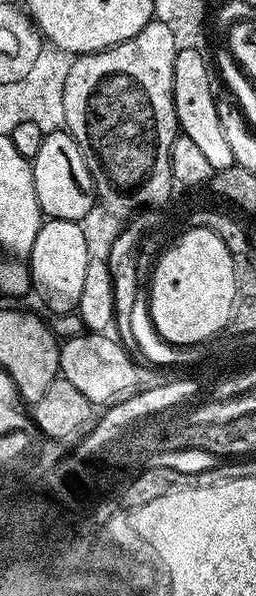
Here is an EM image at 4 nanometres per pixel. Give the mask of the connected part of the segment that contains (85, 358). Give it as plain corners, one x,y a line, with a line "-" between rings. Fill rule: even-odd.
82,334
64,339
59,349
61,375
73,382
73,386
77,386
77,390
81,390
81,394
85,394
85,398
96,406
121,401
139,388
141,368
131,360
134,360
132,353
126,352
118,340
100,334

